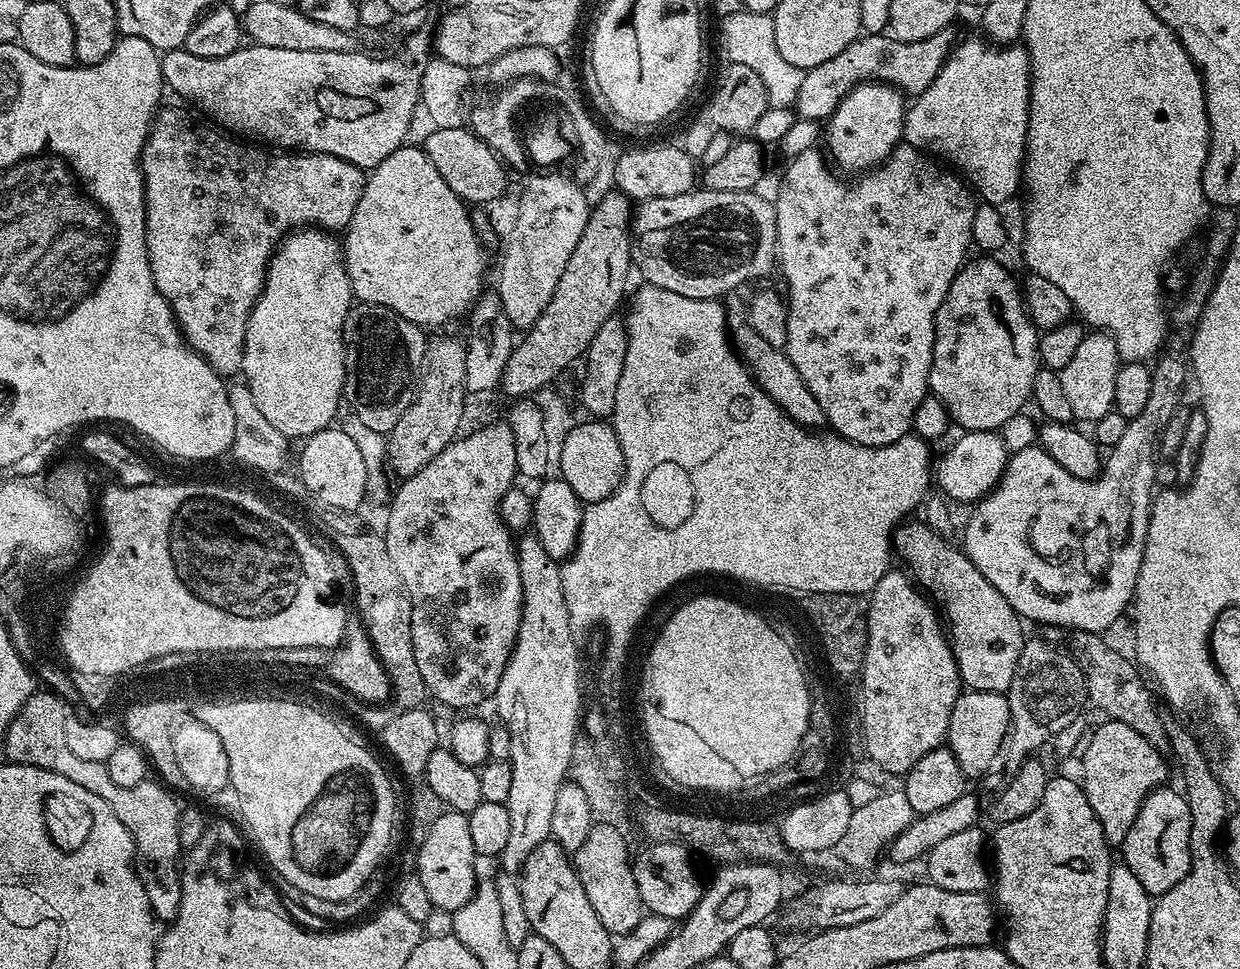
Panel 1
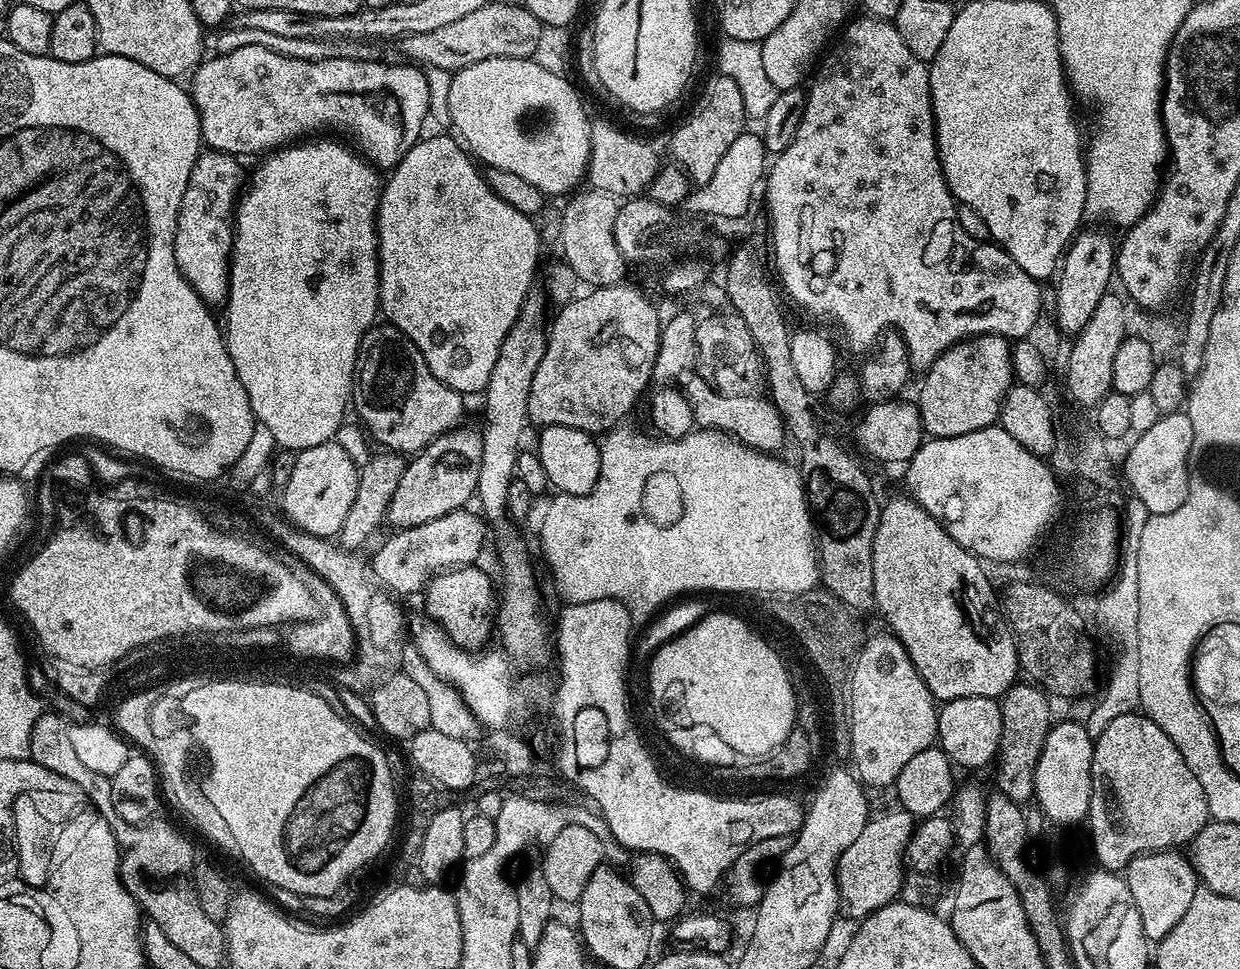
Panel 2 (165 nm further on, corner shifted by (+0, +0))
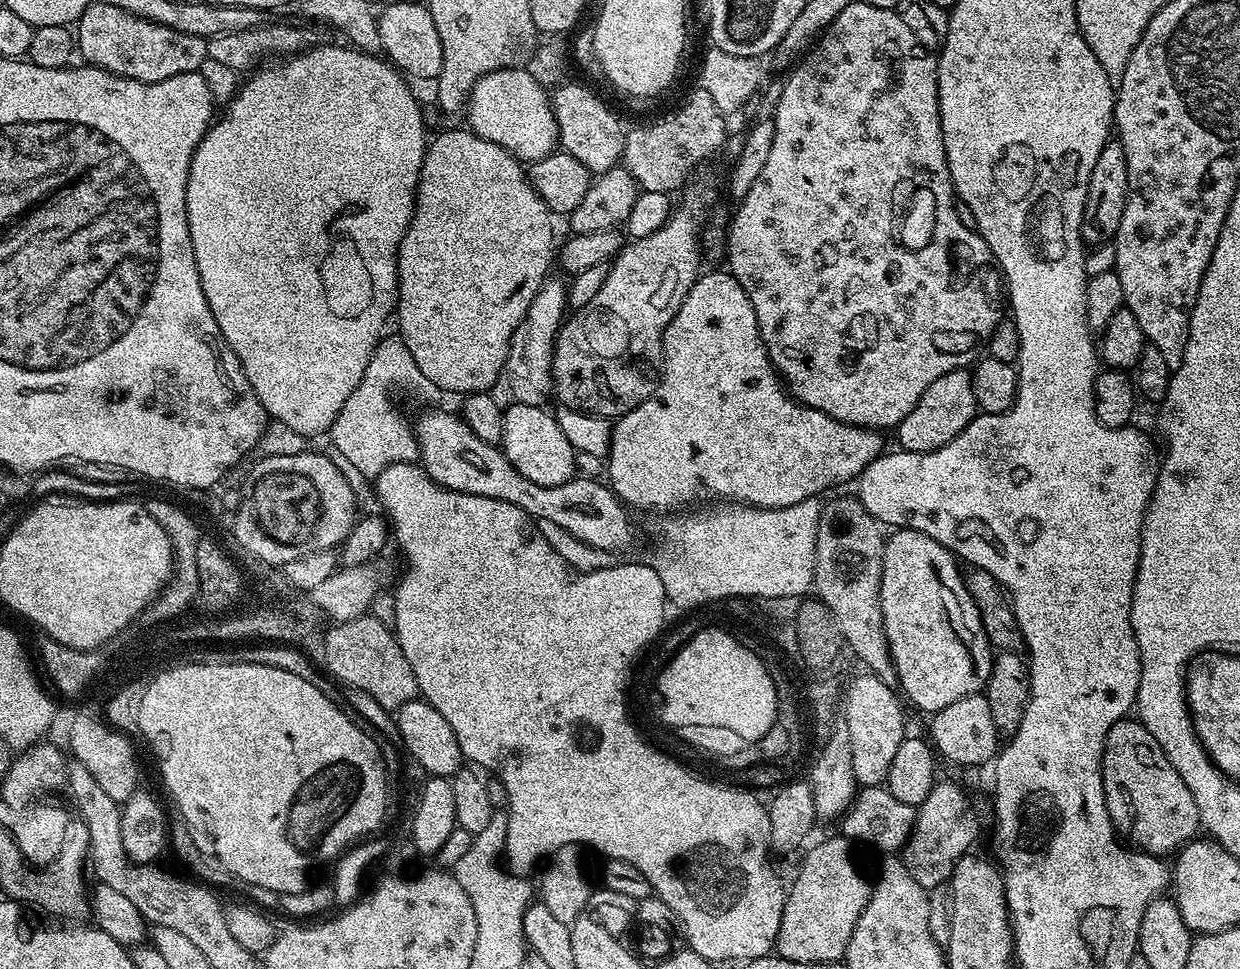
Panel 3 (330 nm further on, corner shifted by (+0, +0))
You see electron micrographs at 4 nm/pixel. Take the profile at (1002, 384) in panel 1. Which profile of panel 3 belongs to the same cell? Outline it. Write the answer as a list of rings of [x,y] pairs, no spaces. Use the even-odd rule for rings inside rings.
[[[955,368],[950,374],[930,382],[926,394],[918,398],[918,406],[895,429],[900,439],[899,447],[906,452],[936,452],[950,442],[978,415],[971,375],[963,368]]]

